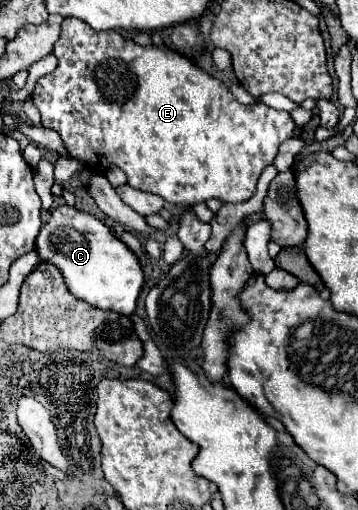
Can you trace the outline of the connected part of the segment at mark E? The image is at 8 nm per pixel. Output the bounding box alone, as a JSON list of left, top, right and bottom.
[32,17,296,205]

